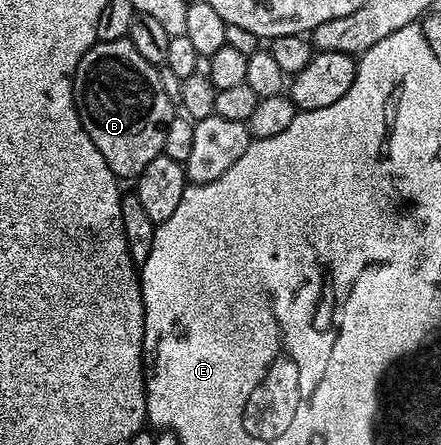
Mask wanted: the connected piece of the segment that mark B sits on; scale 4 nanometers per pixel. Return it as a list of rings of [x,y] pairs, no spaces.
[[[128,38],[95,42],[78,63],[74,76],[74,105],[78,107],[78,117],[88,138],[92,138],[96,150],[104,154],[104,162],[108,162],[108,166],[119,178],[137,178],[148,166],[148,162],[152,162],[152,158],[163,155],[164,134],[176,115],[176,104],[164,92],[158,71],[155,65],[149,64],[134,49]]]

